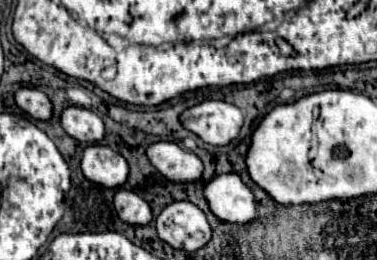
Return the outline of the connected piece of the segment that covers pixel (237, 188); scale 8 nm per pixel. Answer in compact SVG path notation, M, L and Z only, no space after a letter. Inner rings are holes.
M237 173L213 177L203 195L213 215L227 223L249 223L255 219L255 197Z

